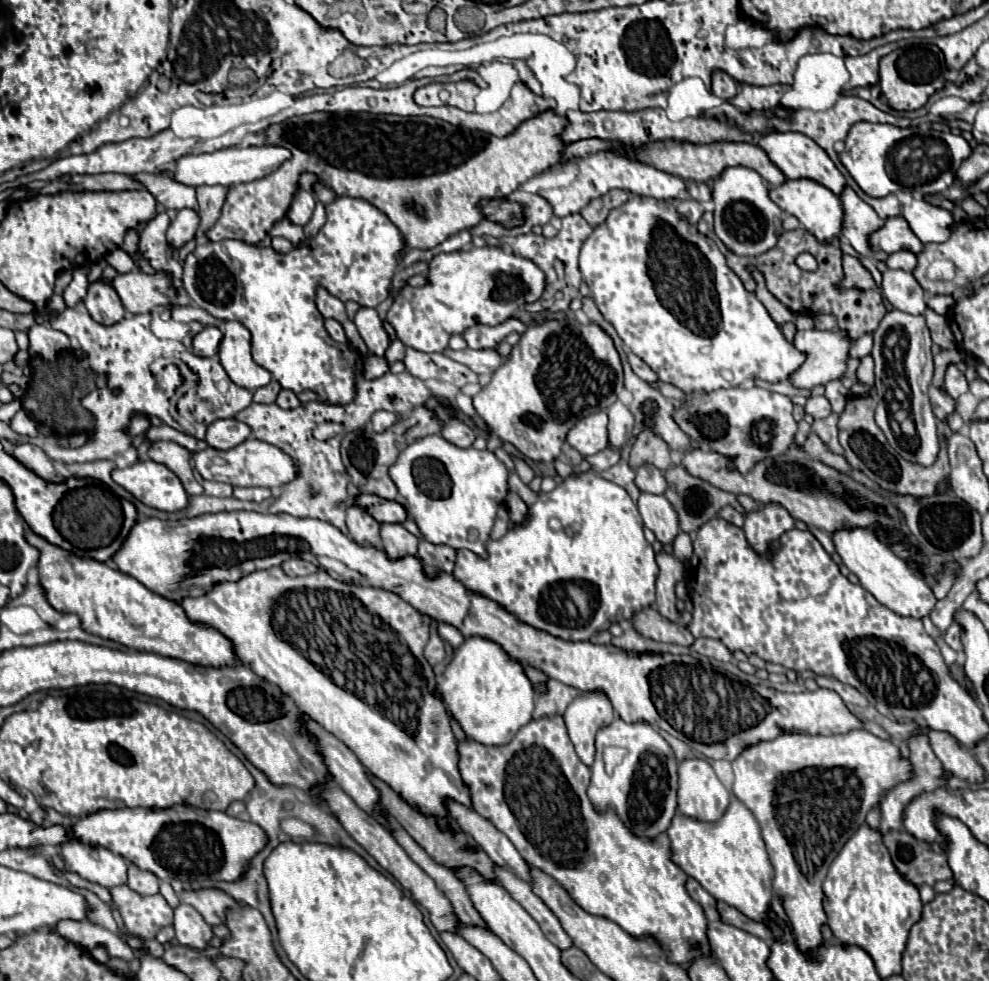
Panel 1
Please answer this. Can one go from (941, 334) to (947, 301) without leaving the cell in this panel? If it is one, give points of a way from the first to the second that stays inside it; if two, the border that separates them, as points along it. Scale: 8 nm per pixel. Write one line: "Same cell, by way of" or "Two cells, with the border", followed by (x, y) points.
Two cells, with the border (928, 307), (931, 310), (934, 310), (937, 314), (948, 316)

